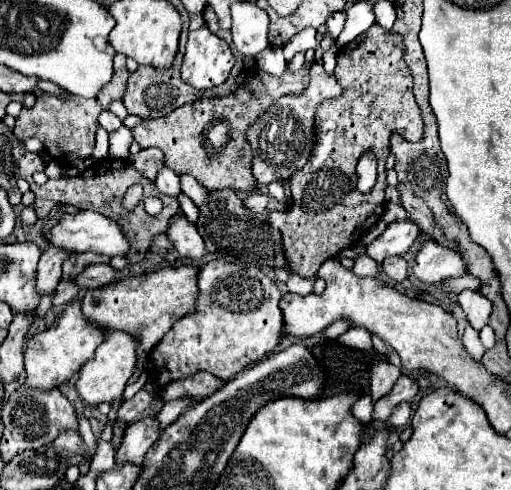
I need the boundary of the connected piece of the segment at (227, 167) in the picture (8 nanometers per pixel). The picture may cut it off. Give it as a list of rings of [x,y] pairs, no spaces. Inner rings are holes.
[[[309,65],[301,67],[297,73],[285,73],[283,77],[271,77],[255,69],[243,85],[229,97],[217,99],[199,99],[195,103],[183,105],[169,117],[147,119],[133,129],[133,135],[141,147],[159,147],[165,153],[165,165],[177,175],[189,173],[207,189],[235,189],[241,197],[247,197],[257,189],[257,179],[251,173],[251,159],[245,157],[245,151],[251,147],[247,141],[249,125],[265,111],[273,101],[283,95],[303,93],[309,83]],[[217,125],[223,131],[217,135]],[[243,153],[243,159],[237,155]]]

